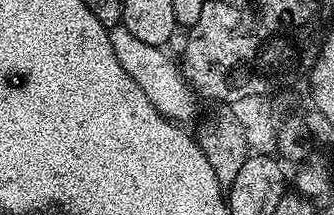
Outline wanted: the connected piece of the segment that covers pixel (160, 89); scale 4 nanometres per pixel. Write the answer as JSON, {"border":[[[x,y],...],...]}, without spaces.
{"border":[[[120,25],[109,28],[111,37],[111,49],[115,49],[115,57],[119,57],[119,65],[123,65],[123,70],[127,72],[127,77],[143,89],[143,94],[147,96],[147,101],[155,105],[159,114],[164,115],[170,121],[185,121],[197,111],[198,96],[185,79],[185,74],[181,71],[178,60],[168,55],[168,50],[147,45],[144,41],[139,41],[139,37],[134,37],[127,28]]]}

